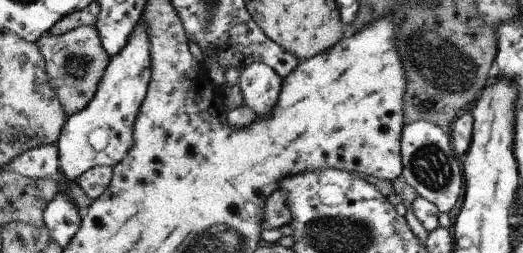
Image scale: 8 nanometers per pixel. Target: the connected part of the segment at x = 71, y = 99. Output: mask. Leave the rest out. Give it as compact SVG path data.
M82 25L60 36L52 36L48 32L41 36L37 46L45 56L49 80L57 90L67 116L84 111L96 97L101 79L112 62L112 57L101 43L101 35L97 28L94 25Z

